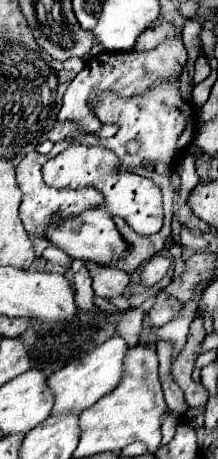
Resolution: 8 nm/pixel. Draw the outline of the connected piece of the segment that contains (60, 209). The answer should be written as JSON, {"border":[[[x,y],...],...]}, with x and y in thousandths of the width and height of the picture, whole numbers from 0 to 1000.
{"border":[[[298,303],[298,307],[271,307],[225,338],[179,338],[170,329],[142,329],[106,351],[96,351],[96,364],[78,364],[78,399],[106,416],[106,438],[96,438],[96,451],[87,451],[87,468],[96,468],[96,481],[115,490],[124,503],[142,508],[179,508],[197,512],[206,495],[225,486],[271,486],[280,477],[307,477],[307,473],[335,473],[390,455],[417,455],[427,451],[427,412],[243,412],[243,407],[216,407],[197,399],[197,386],[188,386],[188,364],[206,351],[225,351],[234,342],[252,342],[298,316],[317,316],[326,307]]]}

